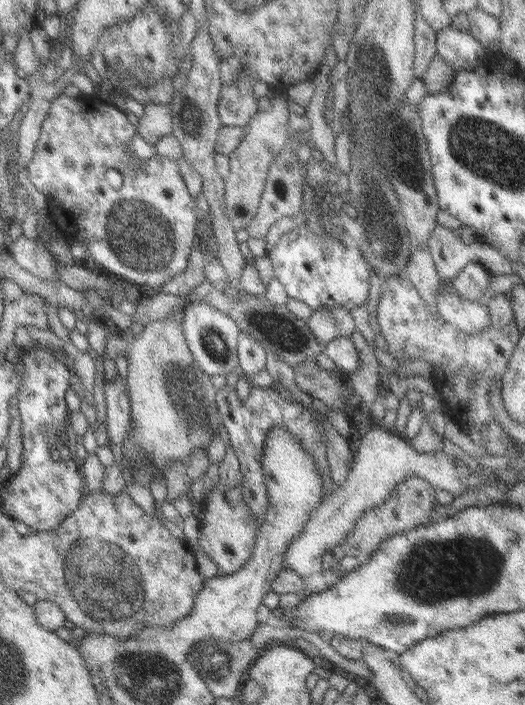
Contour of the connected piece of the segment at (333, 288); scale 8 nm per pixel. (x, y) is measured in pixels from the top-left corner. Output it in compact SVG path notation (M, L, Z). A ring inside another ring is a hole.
M298 226L283 234L266 256L286 295L307 304L312 311L333 307L351 311L366 303L370 266L351 243L329 240Z

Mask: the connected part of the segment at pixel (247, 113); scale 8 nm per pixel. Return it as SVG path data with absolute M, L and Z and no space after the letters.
M244 68L236 77L234 84L222 86L218 94L216 111L222 126L245 126L258 111L251 90L253 80L246 75Z

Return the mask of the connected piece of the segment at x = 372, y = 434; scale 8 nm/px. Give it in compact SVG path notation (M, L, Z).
M373 424L361 439L353 439L352 464L346 482L342 482L339 486L334 485L332 493L329 496L325 495L321 502L310 510L299 534L287 543L282 558L282 568L292 570L303 578L322 573L322 556L337 548L341 539L345 538L354 527L355 519L364 510L387 501L394 485L404 478L410 476L420 478L428 482L433 490L444 490L453 498L467 492L473 479L468 481L457 478L457 472L454 472L456 464L451 456L442 451L433 454L417 453L392 430Z

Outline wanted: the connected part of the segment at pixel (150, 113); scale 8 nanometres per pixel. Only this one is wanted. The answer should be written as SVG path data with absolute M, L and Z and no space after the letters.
M148 102L143 107L143 115L134 120L136 131L147 144L153 145L160 136L171 132L170 105Z

